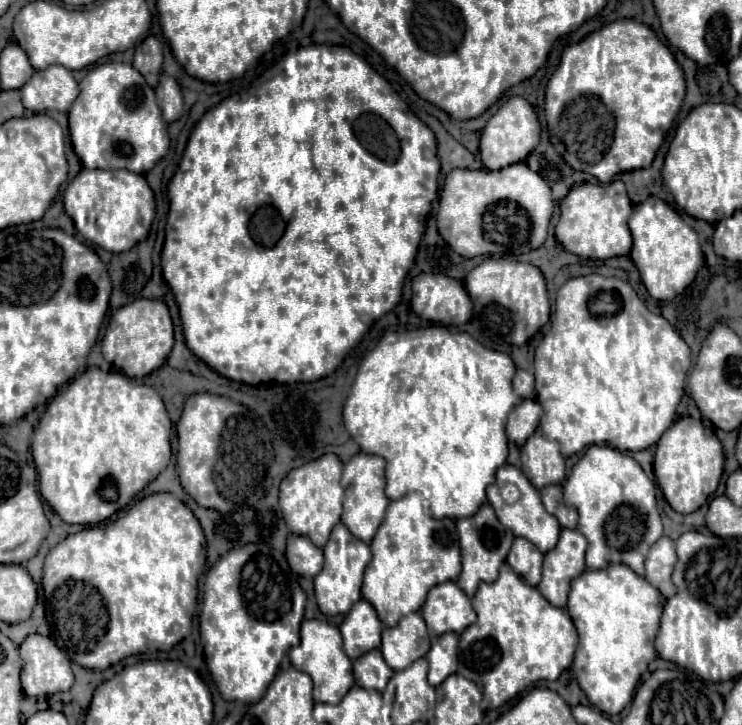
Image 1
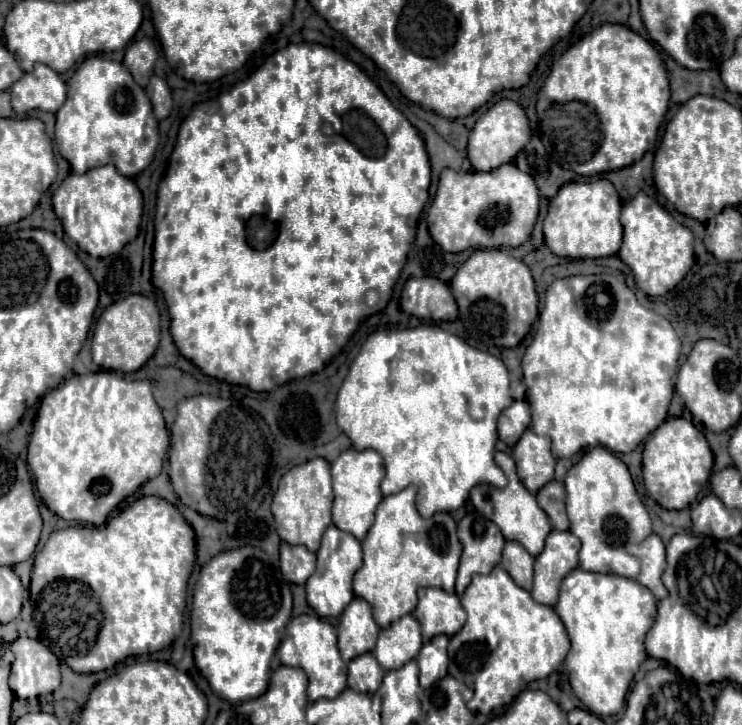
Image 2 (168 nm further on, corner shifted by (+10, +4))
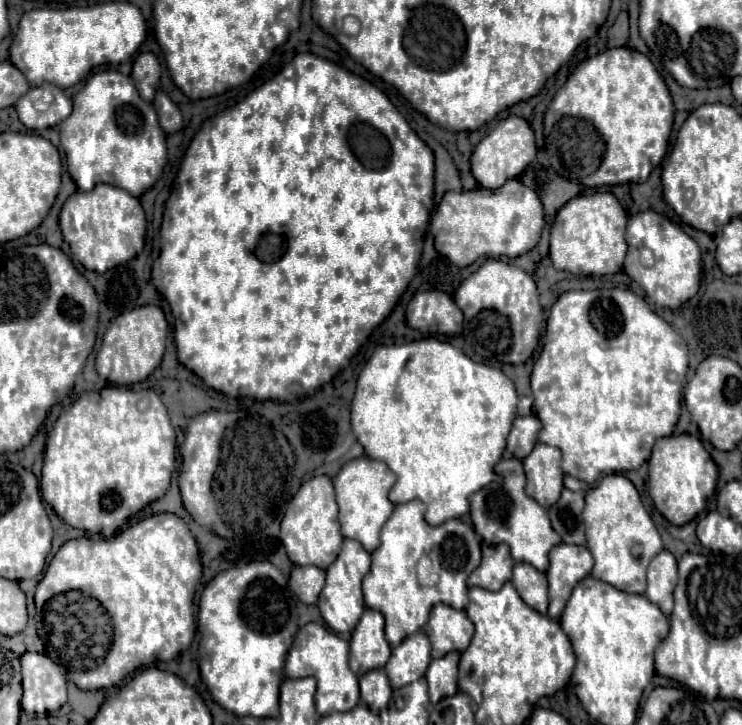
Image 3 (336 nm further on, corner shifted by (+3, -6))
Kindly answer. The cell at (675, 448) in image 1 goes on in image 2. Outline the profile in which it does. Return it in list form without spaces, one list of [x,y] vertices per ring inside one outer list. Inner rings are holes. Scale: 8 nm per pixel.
[[[668,418],[658,426],[650,440],[644,444],[642,474],[648,494],[666,510],[688,508],[698,496],[702,486],[708,482],[712,472],[712,450],[704,434],[684,418]]]

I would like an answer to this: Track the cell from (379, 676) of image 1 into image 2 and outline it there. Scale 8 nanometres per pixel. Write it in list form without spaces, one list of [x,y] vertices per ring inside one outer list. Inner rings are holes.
[[[370,652],[362,654],[360,658],[354,658],[347,668],[347,688],[360,690],[364,694],[374,694],[378,690],[384,670]]]

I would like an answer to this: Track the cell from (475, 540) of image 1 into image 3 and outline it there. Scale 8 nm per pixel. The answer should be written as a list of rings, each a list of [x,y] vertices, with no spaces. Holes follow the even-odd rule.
[[[483,544],[481,548],[483,548],[483,562],[475,572],[471,572],[467,584],[481,586],[487,590],[501,590],[501,586],[511,580],[511,570],[515,564],[509,554],[509,548],[507,544],[499,546]]]

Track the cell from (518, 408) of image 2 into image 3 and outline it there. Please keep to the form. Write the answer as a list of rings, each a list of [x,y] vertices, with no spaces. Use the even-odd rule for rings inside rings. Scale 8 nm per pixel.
[[[517,416],[515,424],[511,428],[511,434],[506,440],[507,450],[513,452],[513,456],[519,460],[529,456],[533,446],[537,444],[539,428],[541,428],[541,424],[539,424],[537,416]]]

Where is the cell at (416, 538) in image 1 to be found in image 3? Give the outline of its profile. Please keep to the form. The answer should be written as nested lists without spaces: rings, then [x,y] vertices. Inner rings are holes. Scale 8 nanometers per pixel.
[[[411,500],[395,506],[395,512],[381,528],[381,546],[371,556],[371,572],[363,578],[365,604],[387,616],[387,640],[397,648],[409,634],[427,624],[435,604],[451,604],[455,610],[467,606],[467,576],[481,564],[481,544],[475,530],[461,520],[429,526],[423,518],[423,502]],[[421,557],[433,560],[432,569],[417,565],[425,562],[419,561]]]

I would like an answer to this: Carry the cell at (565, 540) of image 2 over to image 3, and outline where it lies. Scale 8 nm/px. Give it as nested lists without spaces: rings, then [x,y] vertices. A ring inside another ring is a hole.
[[[557,544],[549,552],[549,570],[547,570],[547,582],[549,582],[549,616],[559,618],[573,586],[591,574],[593,568],[593,556],[585,546],[573,546],[573,544]]]

